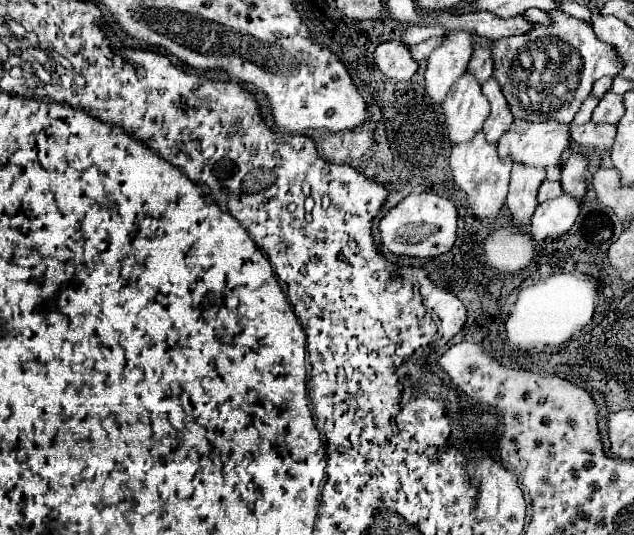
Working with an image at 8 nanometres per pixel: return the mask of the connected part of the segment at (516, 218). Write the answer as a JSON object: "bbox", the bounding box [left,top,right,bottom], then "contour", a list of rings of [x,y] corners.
{"bbox":[507,165,545,227],"contour":[[[513,165],[509,193],[507,193],[507,209],[511,213],[511,221],[515,227],[523,227],[533,217],[537,207],[537,189],[545,179],[545,171],[537,167]]]}

